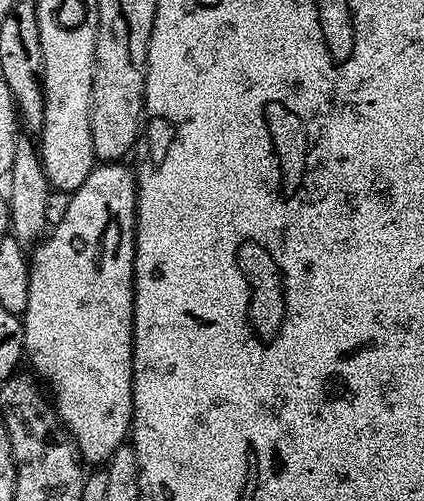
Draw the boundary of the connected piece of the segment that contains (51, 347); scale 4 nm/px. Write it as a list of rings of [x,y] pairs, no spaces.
[[[122,162],[99,163],[84,178],[84,186],[70,193],[68,214],[49,229],[48,235],[33,249],[29,257],[30,281],[28,282],[28,306],[24,313],[22,333],[26,339],[24,356],[29,367],[43,381],[50,380],[49,391],[62,423],[78,445],[78,454],[90,466],[102,466],[109,461],[110,455],[122,444],[127,443],[130,429],[134,423],[134,395],[132,394],[132,358],[134,357],[134,235],[136,234],[136,206],[138,205],[138,182],[133,167],[125,168]]]

